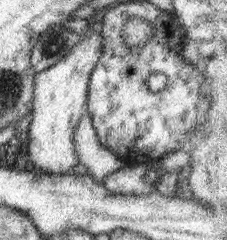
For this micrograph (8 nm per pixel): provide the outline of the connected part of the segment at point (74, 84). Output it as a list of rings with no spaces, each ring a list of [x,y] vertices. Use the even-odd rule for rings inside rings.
[[[89,32],[67,56],[63,56],[55,66],[42,72],[36,72],[34,78],[34,94],[31,110],[31,124],[29,125],[29,141],[25,153],[36,172],[43,170],[51,176],[75,174],[74,167],[79,165],[74,147],[74,132],[80,118],[88,114],[87,98],[88,86],[93,69],[101,59],[103,51],[103,36],[99,32]]]

